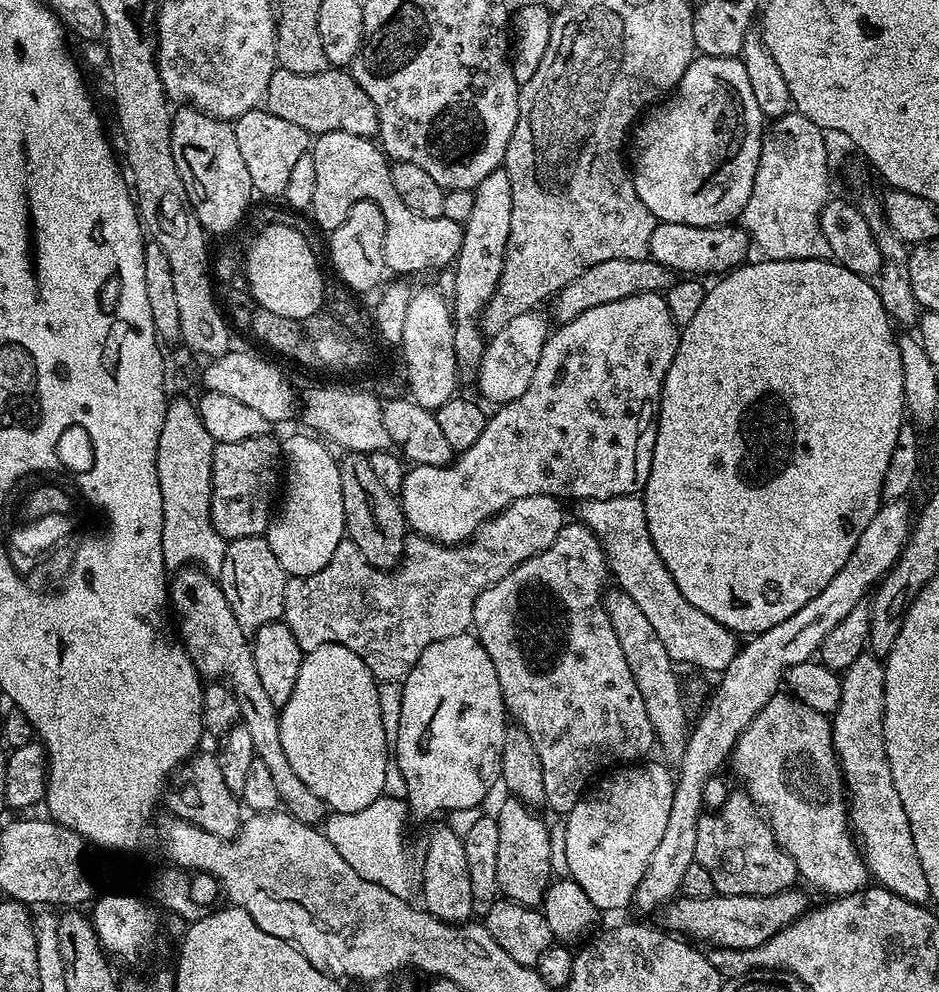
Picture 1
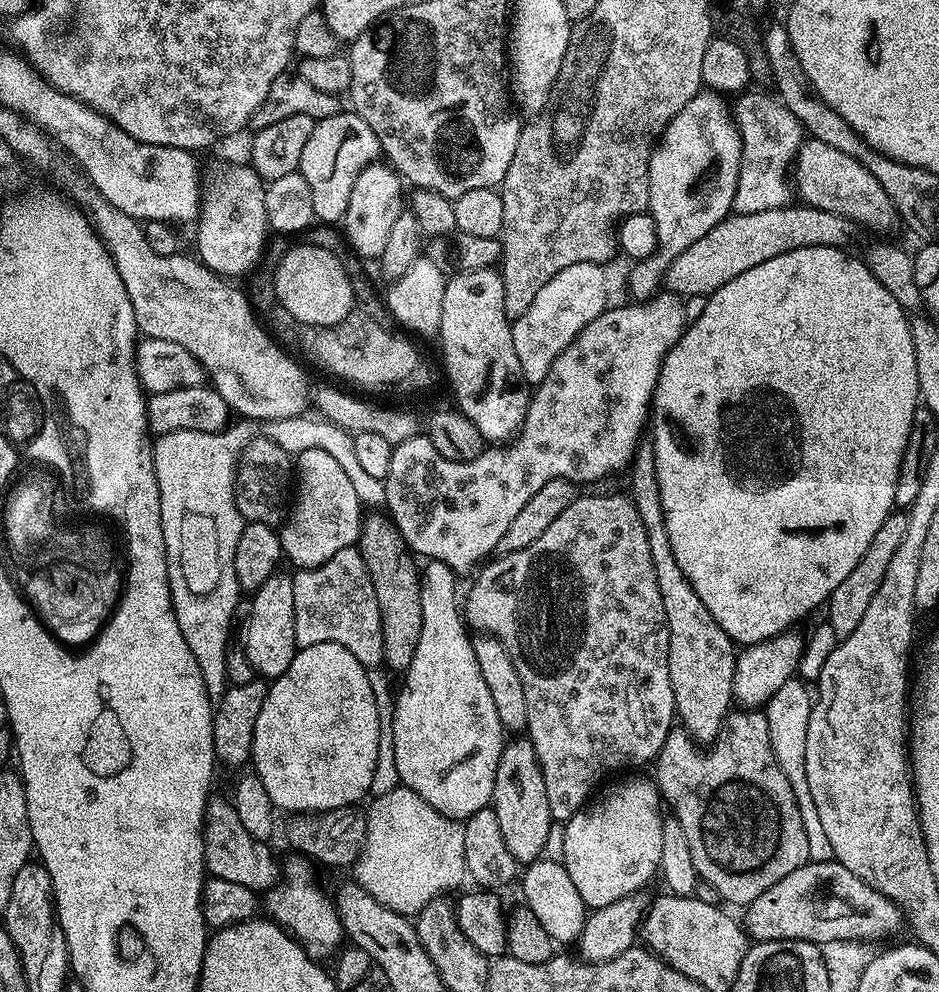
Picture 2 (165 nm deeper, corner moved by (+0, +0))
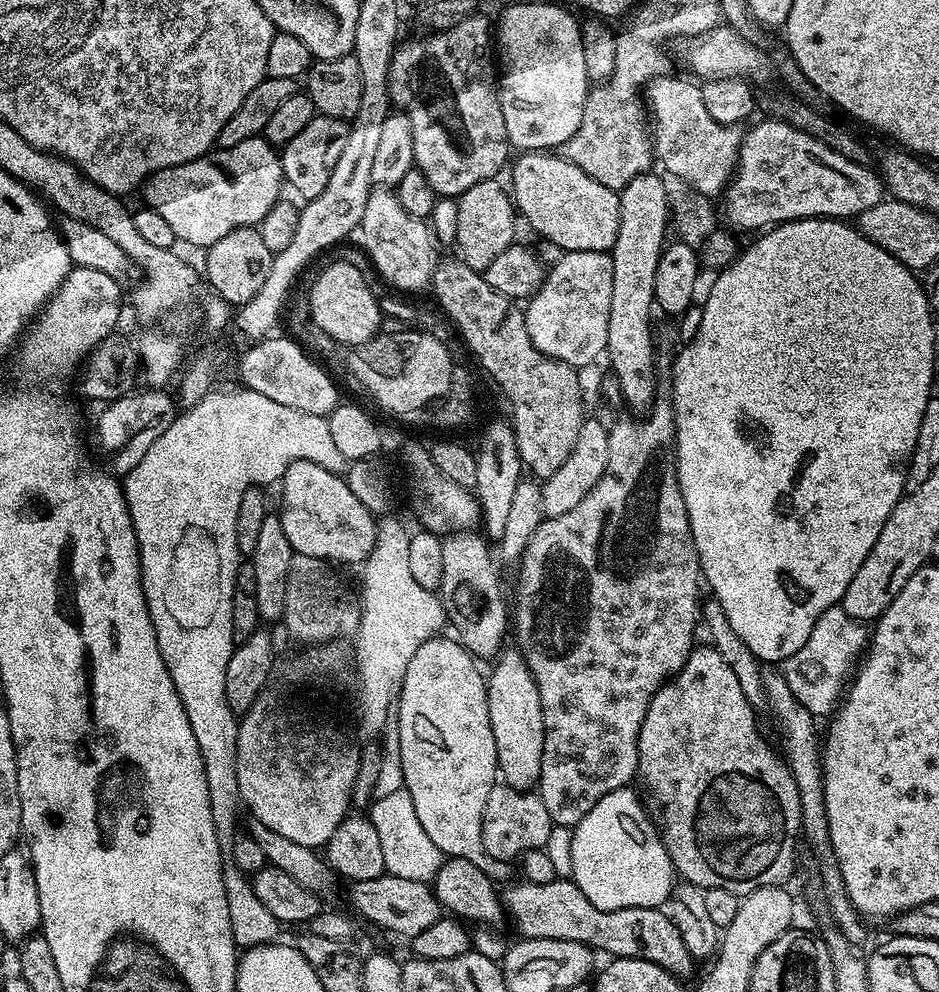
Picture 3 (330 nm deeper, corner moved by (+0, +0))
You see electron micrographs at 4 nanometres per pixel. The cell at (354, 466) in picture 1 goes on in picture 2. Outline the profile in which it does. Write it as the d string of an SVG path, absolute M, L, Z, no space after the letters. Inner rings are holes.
M369 511L361 519L358 547L374 586L374 598L378 598L383 667L389 673L403 674L408 671L410 658L414 658L414 646L418 646L418 638L422 634L421 569L420 572L416 569L417 561L406 551L399 530L383 511Z

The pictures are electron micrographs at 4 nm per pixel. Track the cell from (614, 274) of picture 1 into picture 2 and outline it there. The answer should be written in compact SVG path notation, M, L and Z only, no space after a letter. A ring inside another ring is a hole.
M789 206L774 210L758 210L758 214L730 214L714 230L698 238L694 246L686 246L682 254L674 258L662 281L663 287L677 296L690 295L709 297L726 282L746 274L761 262L770 262L778 254L790 250L802 250L806 246L830 246L844 248L856 236L858 225L842 214L830 214L830 210L807 206Z

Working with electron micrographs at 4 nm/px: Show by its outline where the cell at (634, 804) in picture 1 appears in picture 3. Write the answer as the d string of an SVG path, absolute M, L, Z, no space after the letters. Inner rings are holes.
M635 787L619 788L606 794L606 798L594 802L594 810L590 810L590 814L586 814L586 818L582 818L572 828L570 858L572 883L578 886L578 890L582 890L582 894L586 894L586 898L590 898L594 906L598 906L598 910L663 909L669 903L674 887L672 860Z

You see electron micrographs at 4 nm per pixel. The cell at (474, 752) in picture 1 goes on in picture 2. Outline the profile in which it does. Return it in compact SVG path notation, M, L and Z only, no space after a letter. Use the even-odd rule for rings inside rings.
M437 560L427 561L426 567L428 567L428 572L426 568L426 582L420 585L420 593L422 594L422 634L418 638L418 646L414 646L414 658L410 658L408 671L403 673L404 685L401 686L400 693L397 696L395 693L394 696L390 746L394 750L394 762L400 775L400 784L405 788L414 790L414 794L418 794L426 802L430 802L430 806L434 806L434 810L438 810L438 814L442 814L454 822L463 822L491 801L494 778L498 774L498 762L506 743L506 729L499 722L498 710L494 708L494 701L490 696L489 687L486 686L485 679L482 678L478 660L475 658L474 646L472 645L473 637L466 627L466 620L462 615L462 608L458 600L456 604L456 592L444 581L444 575L449 575L450 570L445 564Z

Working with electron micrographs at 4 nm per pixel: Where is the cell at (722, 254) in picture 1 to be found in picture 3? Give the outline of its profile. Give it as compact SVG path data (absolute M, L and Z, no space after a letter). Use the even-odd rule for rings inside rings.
M528 150L511 161L512 184L510 195L513 205L524 220L544 240L549 240L554 247L565 252L606 252L611 253L614 242L618 238L618 222L620 221L620 193L615 188L602 186L602 182L594 182L578 166L565 160L563 155L549 154L544 150Z

